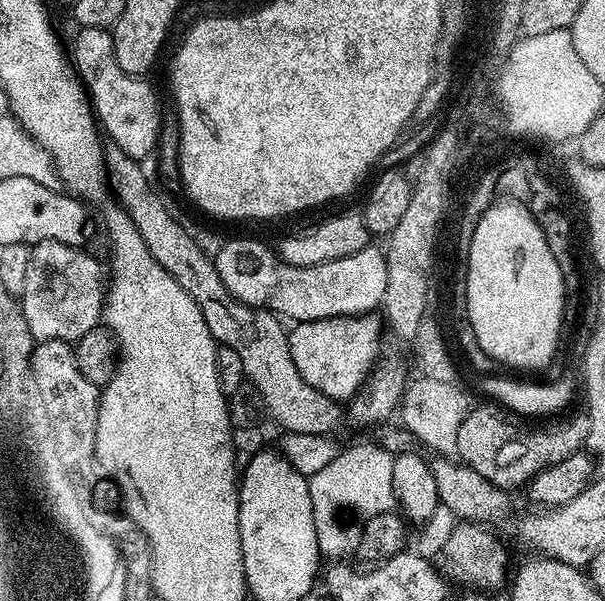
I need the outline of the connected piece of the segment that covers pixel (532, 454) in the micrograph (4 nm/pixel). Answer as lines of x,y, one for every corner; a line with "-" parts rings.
482,403
468,408
461,427
457,427
455,453
463,464
473,467
481,479
496,485
498,489
512,491
518,485
526,486
541,471
569,459
586,446
589,435
589,419
586,412
579,411
564,421
551,419
548,425
529,423
526,416
512,415
495,403

